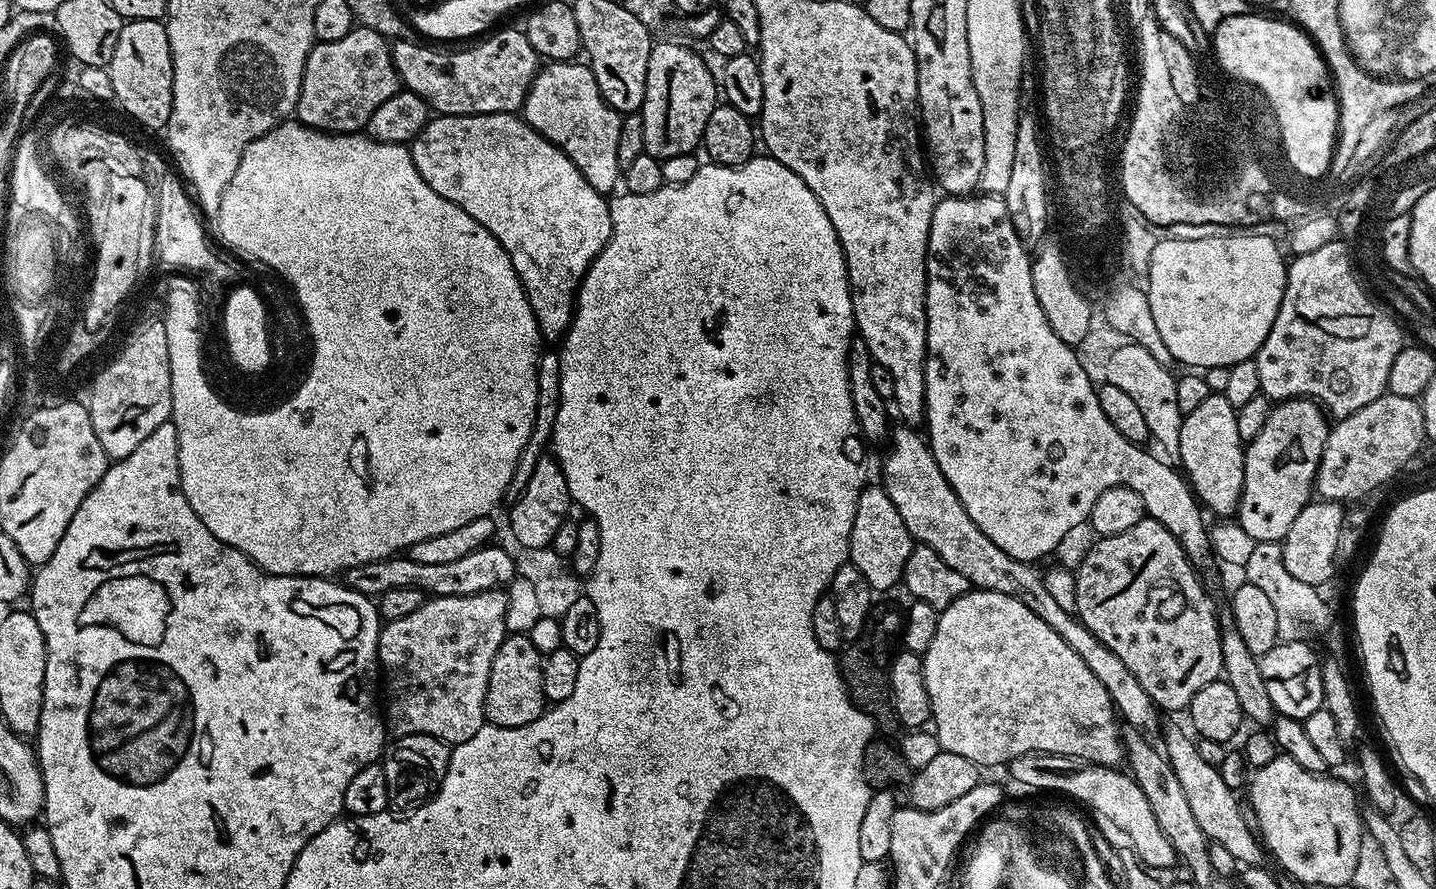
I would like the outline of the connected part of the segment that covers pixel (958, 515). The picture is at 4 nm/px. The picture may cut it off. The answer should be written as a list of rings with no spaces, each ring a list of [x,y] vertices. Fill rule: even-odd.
[[[899,427],[891,429],[887,441],[882,487],[890,502],[894,502],[898,514],[902,514],[902,522],[906,522],[906,530],[910,530],[913,541],[930,546],[930,550],[934,550],[934,554],[938,554],[946,566],[958,570],[958,574],[962,574],[973,589],[1010,594],[1010,598],[1018,598],[1022,606],[1034,610],[1034,614],[1038,614],[1038,618],[1042,618],[1042,622],[1046,622],[1046,626],[1050,626],[1050,630],[1054,630],[1054,634],[1058,634],[1062,642],[1066,642],[1066,646],[1070,646],[1070,650],[1074,650],[1074,654],[1078,654],[1078,658],[1090,666],[1094,678],[1106,686],[1106,694],[1110,694],[1117,717],[1127,727],[1137,728],[1145,734],[1151,734],[1156,727],[1159,729],[1161,713],[1156,703],[1150,694],[1146,694],[1146,690],[1142,690],[1138,678],[1134,678],[1134,673],[1124,665],[1122,658],[1118,658],[1110,646],[1103,644],[1099,636],[1086,630],[1084,623],[1075,615],[1066,613],[1058,606],[1053,595],[1046,590],[1043,575],[1039,571],[1036,573],[1029,561],[1010,558],[1010,554],[998,550],[998,546],[994,546],[994,542],[990,542],[990,538],[978,530],[974,518],[966,514],[958,494],[954,494],[950,482],[946,482],[946,474],[942,474],[927,439],[921,433],[919,436],[915,427]]]

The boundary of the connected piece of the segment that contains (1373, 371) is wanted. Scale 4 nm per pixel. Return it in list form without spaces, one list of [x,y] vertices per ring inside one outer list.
[[[1326,242],[1326,246],[1295,257],[1287,265],[1288,281],[1278,318],[1274,318],[1266,342],[1262,342],[1254,357],[1261,393],[1268,395],[1272,402],[1307,398],[1323,406],[1333,417],[1343,418],[1362,410],[1362,406],[1370,406],[1370,402],[1388,392],[1390,366],[1406,347],[1405,329],[1399,319],[1388,320],[1365,300],[1365,293],[1356,287],[1356,279],[1348,271],[1344,254],[1342,243]]]

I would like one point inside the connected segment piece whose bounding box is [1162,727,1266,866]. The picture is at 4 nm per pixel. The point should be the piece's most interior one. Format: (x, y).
(1214, 805)

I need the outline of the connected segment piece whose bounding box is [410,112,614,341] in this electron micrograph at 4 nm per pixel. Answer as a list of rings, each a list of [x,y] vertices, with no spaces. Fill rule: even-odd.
[[[487,112],[477,116],[437,115],[435,118],[429,119],[428,123],[424,125],[424,129],[417,134],[416,139],[411,141],[410,151],[418,174],[422,174],[426,186],[430,186],[430,190],[434,190],[434,194],[454,202],[454,206],[462,206],[462,210],[466,210],[466,214],[470,214],[470,218],[474,218],[474,222],[486,226],[486,230],[490,230],[490,234],[494,234],[494,238],[498,238],[502,250],[506,250],[506,254],[510,254],[510,262],[522,282],[534,318],[540,324],[543,339],[545,341],[556,340],[559,336],[561,339],[562,334],[567,333],[568,325],[574,319],[576,294],[584,283],[584,276],[591,269],[593,260],[600,255],[600,251],[607,248],[610,234],[614,231],[614,217],[608,209],[609,201],[606,199],[605,193],[594,190],[594,186],[590,186],[590,182],[586,182],[586,178],[582,178],[578,166],[574,166],[574,162],[570,162],[570,158],[566,158],[566,154],[561,148],[554,146],[542,134],[535,132],[528,125],[527,120],[511,112]]]

